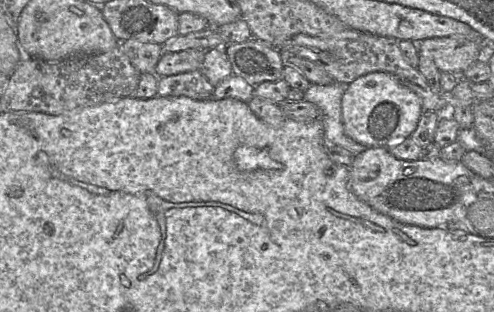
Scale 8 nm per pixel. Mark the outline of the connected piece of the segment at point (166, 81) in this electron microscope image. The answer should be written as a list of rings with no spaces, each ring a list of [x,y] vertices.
[[[191,71],[158,78],[157,95],[207,100],[212,98],[214,88],[200,71]]]

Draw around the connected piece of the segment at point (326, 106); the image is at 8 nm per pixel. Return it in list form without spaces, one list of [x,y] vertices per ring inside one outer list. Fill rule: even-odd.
[[[333,82],[329,85],[311,84],[304,92],[304,100],[314,103],[321,110],[326,142],[339,145],[353,155],[367,149],[366,146],[354,141],[344,132],[342,122],[342,97],[347,85]]]

